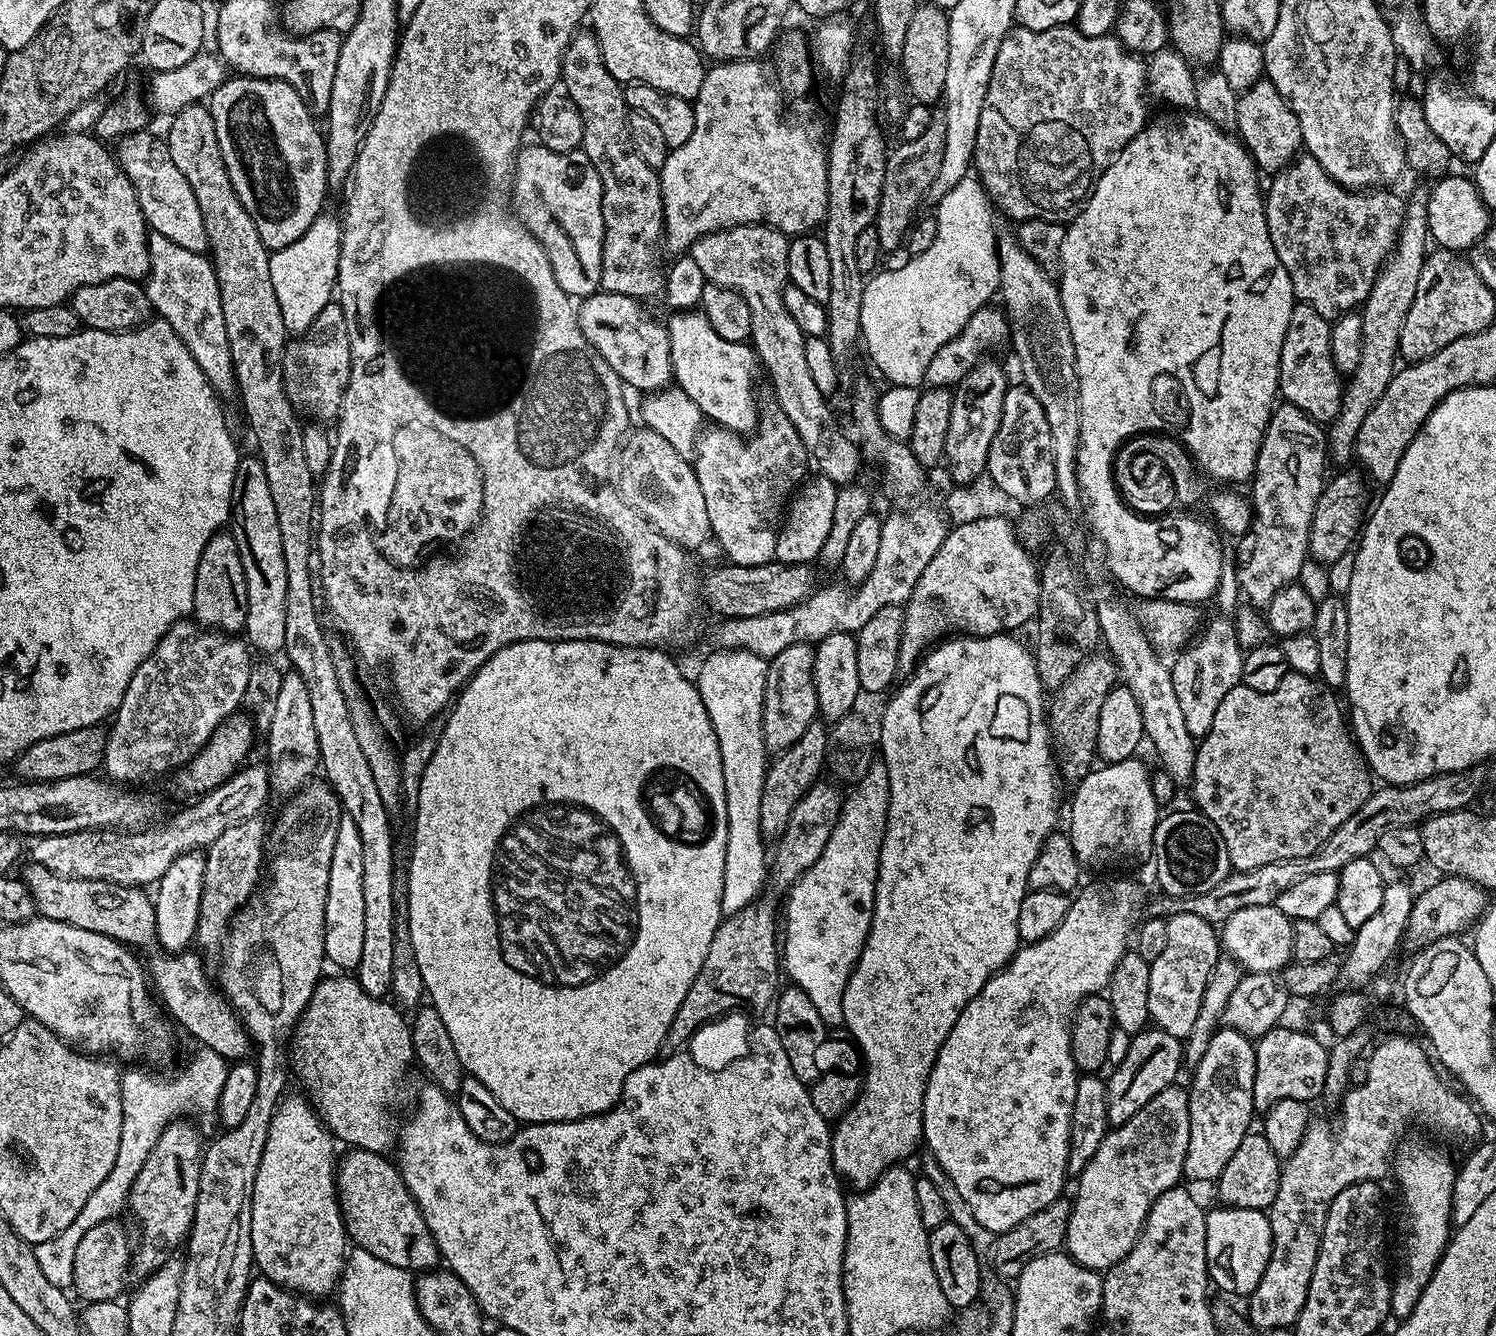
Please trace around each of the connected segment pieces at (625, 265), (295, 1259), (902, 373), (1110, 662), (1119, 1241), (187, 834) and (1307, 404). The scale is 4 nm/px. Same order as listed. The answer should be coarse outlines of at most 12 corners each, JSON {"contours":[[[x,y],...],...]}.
{"contours":[[[577,31],[560,67],[602,182],[601,289],[664,290],[657,169],[628,129],[598,38]],[[303,1095],[270,1122],[253,1190],[263,1279],[337,1291],[350,1251],[337,1141]],[[979,179],[936,202],[923,254],[871,275],[861,339],[893,386],[1000,286]],[[1085,655],[1046,708],[1059,775],[1094,767],[1115,660]],[[1188,1088],[1154,1094],[1075,1181],[1064,1248],[1114,1267],[1181,1183]],[[263,763],[158,826],[42,836],[59,876],[155,885],[180,855],[262,812]],[[1297,302],[1282,338],[1279,395],[1321,426],[1346,387],[1330,321]]]}

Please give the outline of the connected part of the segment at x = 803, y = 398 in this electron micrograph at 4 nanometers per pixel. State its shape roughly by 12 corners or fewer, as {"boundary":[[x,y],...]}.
{"boundary":[[739,224],[698,238],[705,281],[746,298],[750,343],[809,461],[860,472],[783,305],[789,237]]}

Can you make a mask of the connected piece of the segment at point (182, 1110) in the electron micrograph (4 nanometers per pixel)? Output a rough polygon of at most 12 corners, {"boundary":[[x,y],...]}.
{"boundary":[[199,1045],[176,1074],[121,1073],[125,1114],[152,1108],[152,1133],[136,1148],[146,1162],[173,1120],[200,1116],[218,1128],[230,1064]]}

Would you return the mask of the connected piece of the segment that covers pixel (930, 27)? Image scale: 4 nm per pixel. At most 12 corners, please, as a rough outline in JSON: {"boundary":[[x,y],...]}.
{"boundary":[[917,3],[898,68],[911,99],[935,105],[950,63],[948,14]]}

